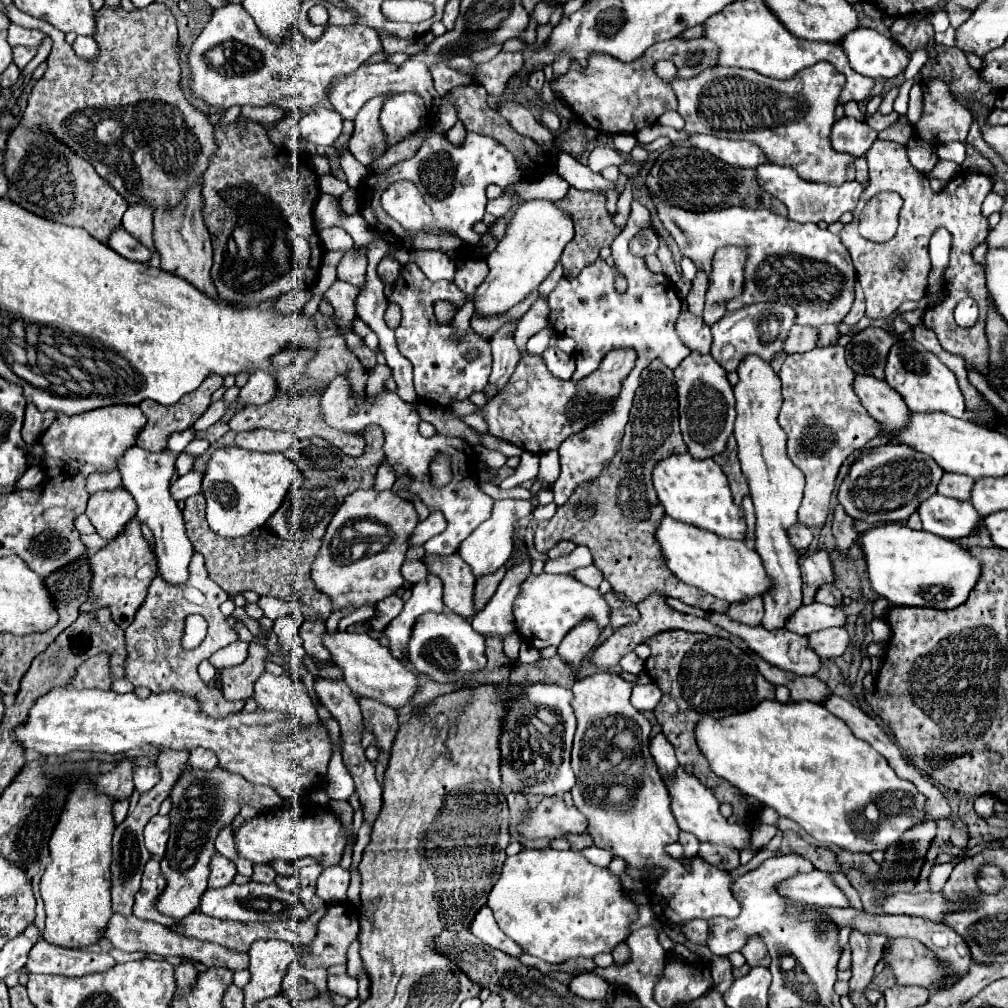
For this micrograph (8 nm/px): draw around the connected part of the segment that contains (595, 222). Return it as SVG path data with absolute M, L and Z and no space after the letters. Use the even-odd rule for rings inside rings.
M570 188L570 192L562 200L556 200L554 204L558 208L564 208L564 212L568 212L572 216L574 230L576 230L574 238L564 248L562 258L560 258L560 264L564 268L564 278L572 280L580 274L580 270L584 266L588 266L590 262L594 262L598 258L600 248L612 244L612 240L620 234L620 230L612 224L612 218L606 210L606 196L600 196L600 194L594 194L594 192L580 192L576 188Z

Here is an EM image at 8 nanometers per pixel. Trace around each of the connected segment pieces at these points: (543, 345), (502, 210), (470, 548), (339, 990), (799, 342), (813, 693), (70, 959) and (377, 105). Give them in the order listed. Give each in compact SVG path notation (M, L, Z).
M547 328L539 331L529 338L526 344L526 352L528 354L541 355L542 352L549 347L549 343L553 335L554 333L549 331Z
M500 196L500 198L494 198L494 200L490 200L486 204L486 212L494 214L496 218L500 218L500 216L506 216L506 212L508 212L510 206L512 206L512 202L506 196Z
M496 500L494 502L494 512L492 516L480 524L458 548L458 554L464 558L464 562L472 568L472 574L480 578L482 574L496 572L502 564L506 564L510 552L512 552L512 524L520 516L530 516L532 514L532 504L528 500Z
M328 976L328 990L332 994L356 998L358 984L356 984L356 978L350 978L350 976Z
M792 326L788 332L788 338L784 342L784 352L794 354L794 352L808 352L816 348L818 344L818 330L812 326Z
M750 654L752 660L756 660L756 666L760 668L760 674L768 678L774 686L786 686L790 690L790 696L794 702L810 700L810 702L822 702L830 696L830 690L826 684L822 684L816 676L796 676L794 672L784 672L782 668L776 668L762 660L758 654Z
M38 940L28 952L26 970L32 974L60 974L60 976L84 976L92 972L104 972L114 966L110 954L96 954L80 948L60 948Z
M384 96L368 100L358 112L358 116L354 118L354 132L352 132L348 150L364 166L370 166L376 158L380 158L386 152L384 132L378 122L384 100L386 100Z

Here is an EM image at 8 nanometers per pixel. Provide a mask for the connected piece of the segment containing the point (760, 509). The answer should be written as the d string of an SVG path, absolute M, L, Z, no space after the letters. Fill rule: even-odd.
M744 356L740 362L738 384L734 386L736 396L736 424L734 436L738 440L738 458L742 464L742 474L750 484L750 496L756 508L756 552L762 558L768 578L772 578L774 588L764 594L766 614L762 624L768 630L784 628L786 618L802 606L802 580L800 580L800 556L796 548L788 544L788 528L798 522L796 512L804 492L804 474L786 456L786 434L778 424L778 412L782 404L780 378L772 370L770 362L758 356Z

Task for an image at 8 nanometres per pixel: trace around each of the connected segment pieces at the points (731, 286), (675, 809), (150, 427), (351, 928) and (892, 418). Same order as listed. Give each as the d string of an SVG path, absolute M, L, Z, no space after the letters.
M718 248L710 284L706 290L706 306L704 306L704 322L714 324L724 316L728 300L740 296L744 292L744 248Z
M678 768L674 776L662 776L662 780L664 780L664 786L668 788L668 796L672 802L670 804L672 814L676 818L680 830L692 832L702 842L708 840L708 842L716 842L716 844L726 844L726 846L732 846L736 850L742 850L746 846L752 848L750 832L738 824L728 824L726 818L720 816L716 798L712 798L712 792L704 784L700 784L700 780L694 774L688 774L684 768Z
M208 376L208 380L202 382L202 386L200 386L196 392L186 394L180 402L176 402L176 404L172 404L172 406L162 406L162 404L156 404L154 400L144 400L144 404L140 404L140 410L146 414L148 424L146 424L144 430L140 432L136 444L138 444L140 448L148 450L148 452L164 452L164 450L168 450L168 436L174 434L174 432L178 432L178 430L190 428L190 426L206 412L206 408L210 406L212 394L214 394L218 388L222 388L222 386L224 386L224 378L222 378L222 376Z
M348 902L334 904L320 920L316 938L300 950L298 962L308 970L346 964L346 952L356 936L358 908Z
M856 374L854 378L854 392L860 398L862 406L874 420L880 420L888 430L900 430L910 416L908 406L904 404L902 396L888 386L886 380L876 380L874 376Z

